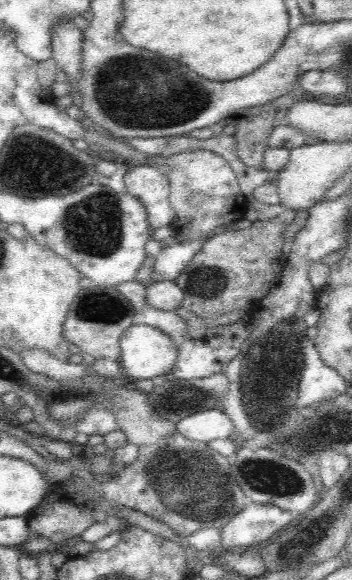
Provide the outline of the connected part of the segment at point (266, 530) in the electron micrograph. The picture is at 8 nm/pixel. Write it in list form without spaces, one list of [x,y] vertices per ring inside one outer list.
[[[247,503],[237,515],[223,525],[221,530],[221,547],[227,549],[225,553],[233,551],[233,549],[245,549],[251,545],[261,545],[267,539],[273,539],[273,533],[277,533],[279,529],[287,527],[291,523],[291,513],[283,511],[280,507],[275,505],[261,505],[256,503]]]

